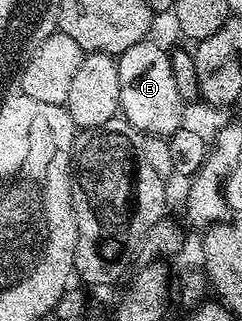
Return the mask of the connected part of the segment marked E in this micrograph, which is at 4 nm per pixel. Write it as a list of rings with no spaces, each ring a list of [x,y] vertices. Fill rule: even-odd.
[[[146,37],[117,55],[121,81],[119,109],[122,118],[127,118],[128,125],[144,131],[144,136],[169,137],[184,126],[185,101],[181,93],[177,93],[177,80],[173,77],[173,65],[168,48],[158,47],[151,41]]]

